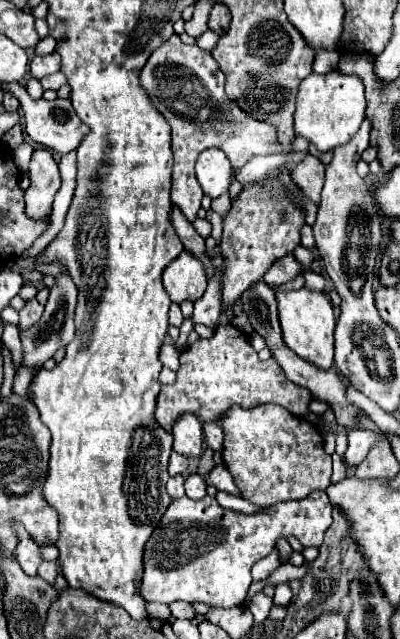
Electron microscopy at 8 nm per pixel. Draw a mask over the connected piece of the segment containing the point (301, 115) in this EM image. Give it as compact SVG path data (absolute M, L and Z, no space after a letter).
M338 70L328 74L310 74L302 80L296 98L294 130L296 134L308 138L320 152L334 150L340 144L346 144L356 132L362 120L366 118L366 98L362 80L356 76L344 76Z

